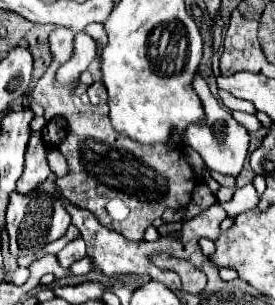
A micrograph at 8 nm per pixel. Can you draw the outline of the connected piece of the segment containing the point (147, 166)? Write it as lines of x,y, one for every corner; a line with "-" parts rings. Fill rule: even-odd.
57,27
49,35
53,63
31,91
33,101
43,107
47,121
54,116
63,116
69,123
69,133
65,141
59,143
59,151
69,163
69,175
57,179
57,187
61,189
63,197
67,197
73,205
91,211
105,227
115,229
129,241
141,241
145,229
155,219
161,219
165,209
183,209
189,203
197,175
187,163
183,151
169,149
167,145
137,145
137,141
117,133
113,125
109,125
109,113
87,111
83,101
75,95
79,81
67,85
57,83
57,69
69,61
73,53
73,37
75,31
69,27
-
115,197
119,197
131,209
131,215
127,215
123,221
111,219
105,209
107,201

